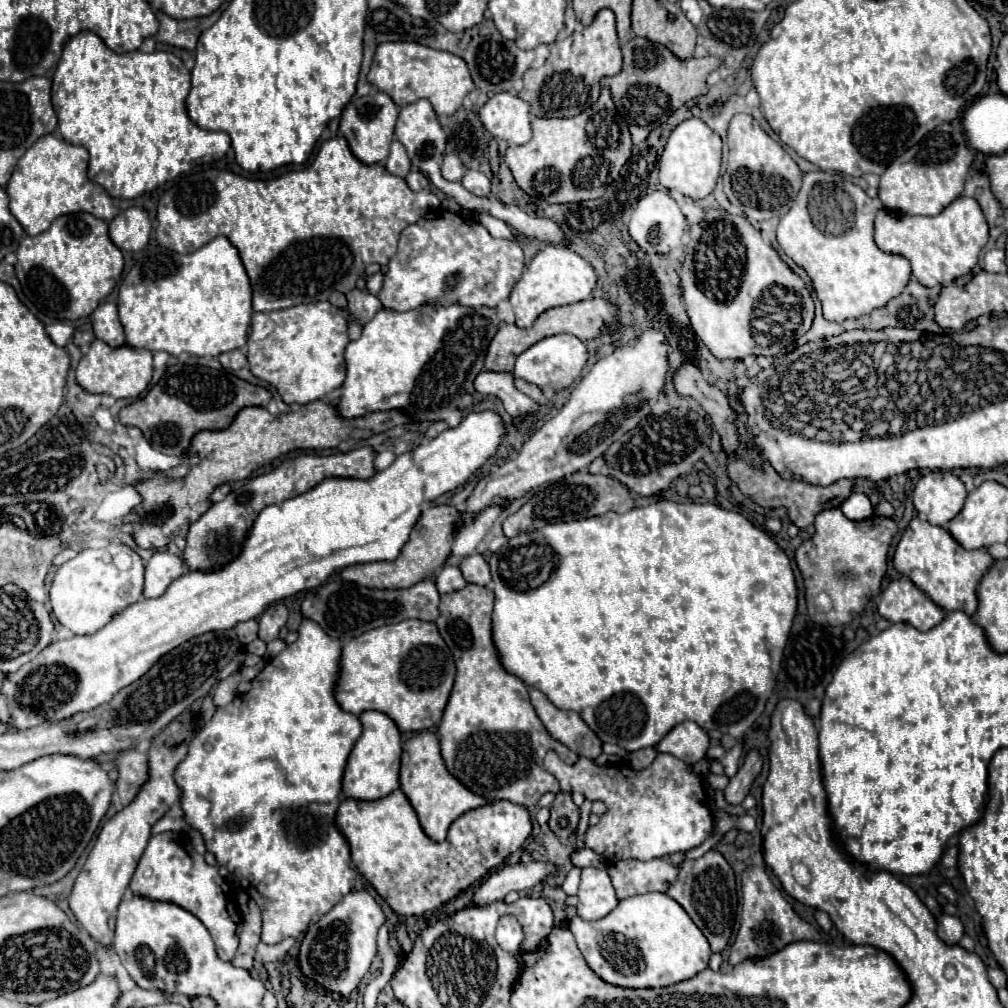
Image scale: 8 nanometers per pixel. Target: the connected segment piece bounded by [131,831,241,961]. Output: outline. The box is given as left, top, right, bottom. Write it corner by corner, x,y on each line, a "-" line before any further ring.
157,833
149,839
143,857
137,865
137,871
131,879
131,891
141,897
149,897
155,901
171,901
189,913
193,913
211,933
217,955
223,961
231,961
237,943
239,943
239,927
241,917
237,913
237,901
229,887
229,883
217,873
217,867
205,863
203,855
199,855
181,833

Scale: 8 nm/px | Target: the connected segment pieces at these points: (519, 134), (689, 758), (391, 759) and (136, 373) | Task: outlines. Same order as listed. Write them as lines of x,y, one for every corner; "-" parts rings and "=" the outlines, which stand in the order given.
513,93
493,95
479,111
485,129
509,145
523,145
531,139
531,113
529,103
=
683,721
677,727
673,727
659,743
657,743
657,753
669,753
687,765
693,765
701,761
707,755
709,747
709,737
707,733
697,727
693,721
=
363,711
359,715
363,723
363,733
357,739
347,767
343,775
343,797
357,799
357,801
375,801
383,799
395,789
401,787
399,783
399,767
401,767
401,733
395,721
381,713
381,711
=
95,339
89,345
87,355
77,365
77,383
89,393
109,393
115,399
139,397
153,377
153,353
149,349
135,349
121,345
117,349
109,347
105,341

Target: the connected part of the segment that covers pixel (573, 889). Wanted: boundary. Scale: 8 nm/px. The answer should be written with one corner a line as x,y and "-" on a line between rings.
573,867
573,869
565,875
565,881
563,881
561,889
563,889
567,895
575,895
575,893
577,893
577,887
579,887
579,875
581,875
581,867

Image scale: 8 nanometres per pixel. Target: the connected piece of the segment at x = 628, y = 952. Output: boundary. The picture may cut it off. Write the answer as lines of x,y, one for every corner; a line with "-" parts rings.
643,893
623,899
609,915
597,921
573,917
571,931
595,975
625,989
669,987
693,979
707,969
711,955
705,935
667,893

